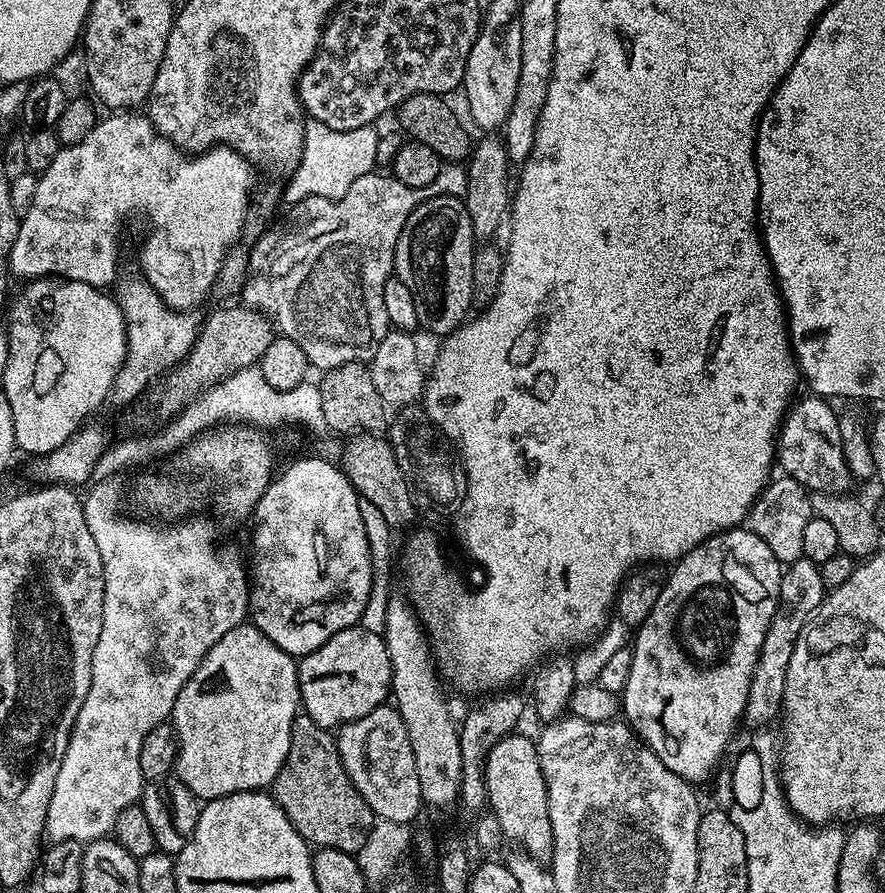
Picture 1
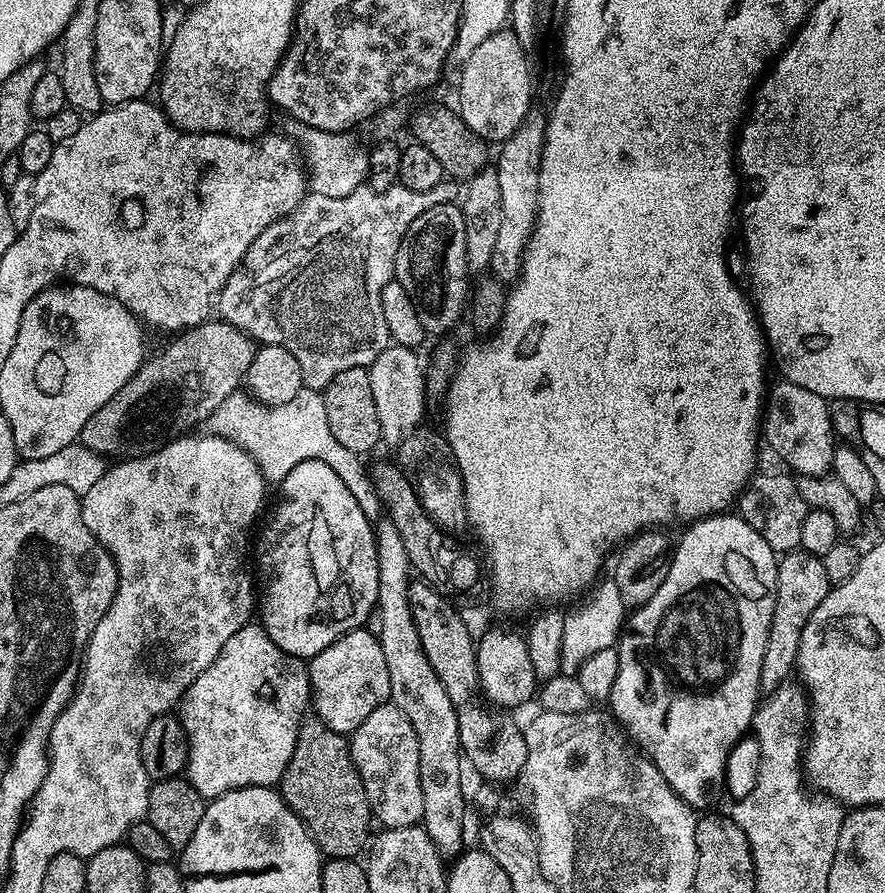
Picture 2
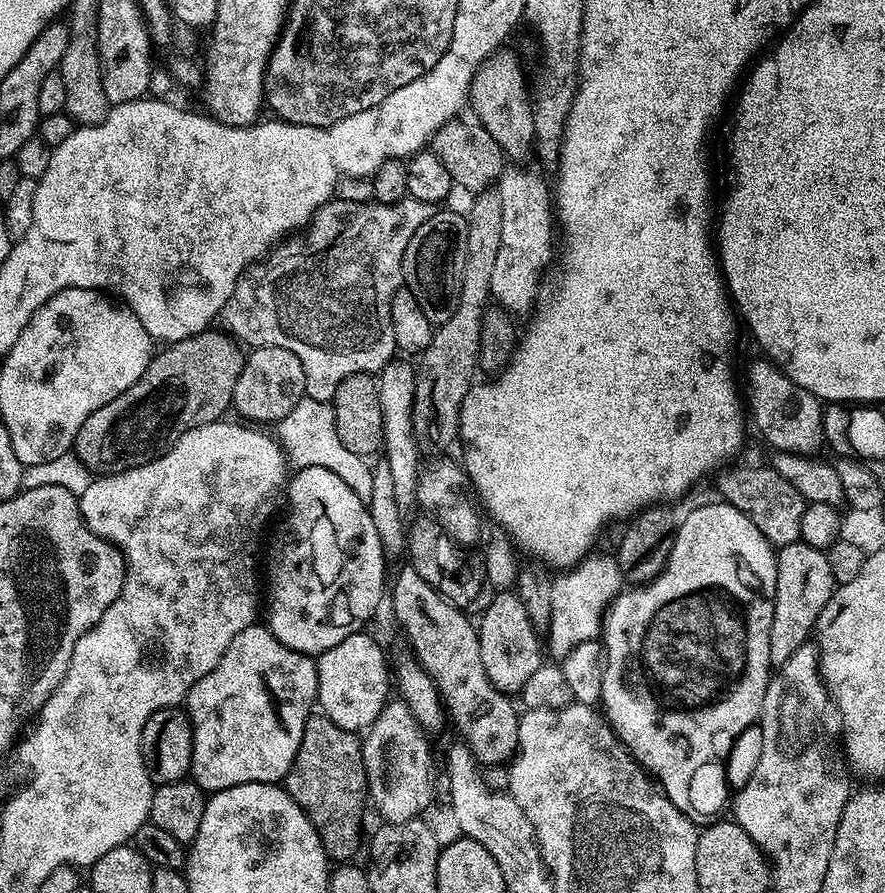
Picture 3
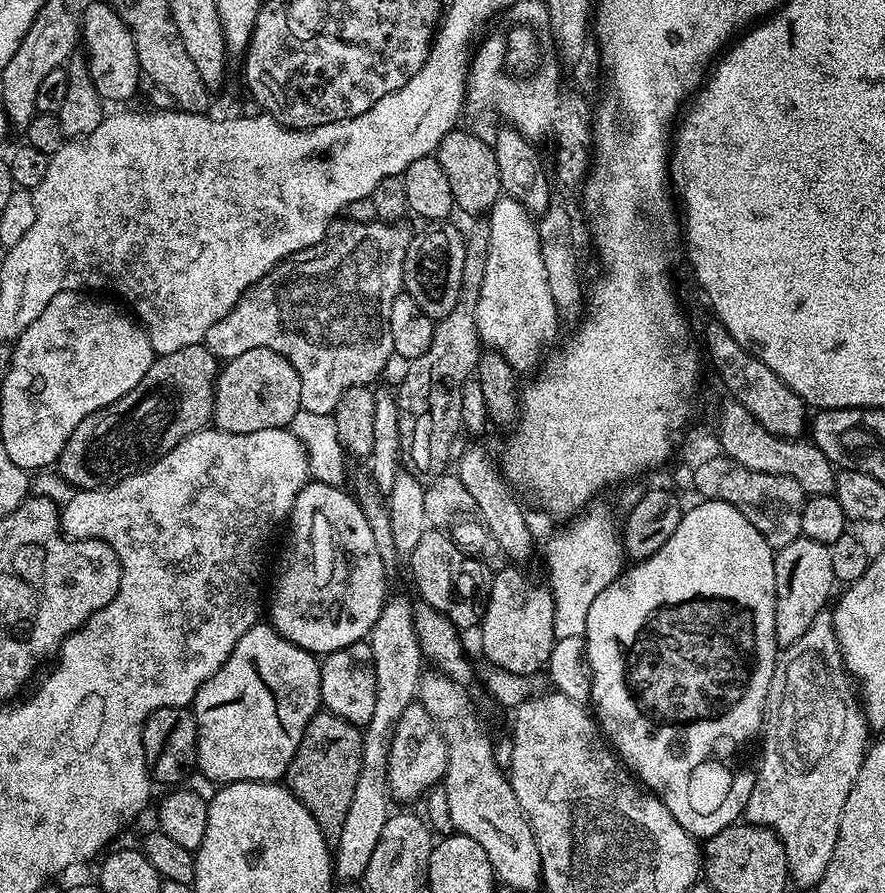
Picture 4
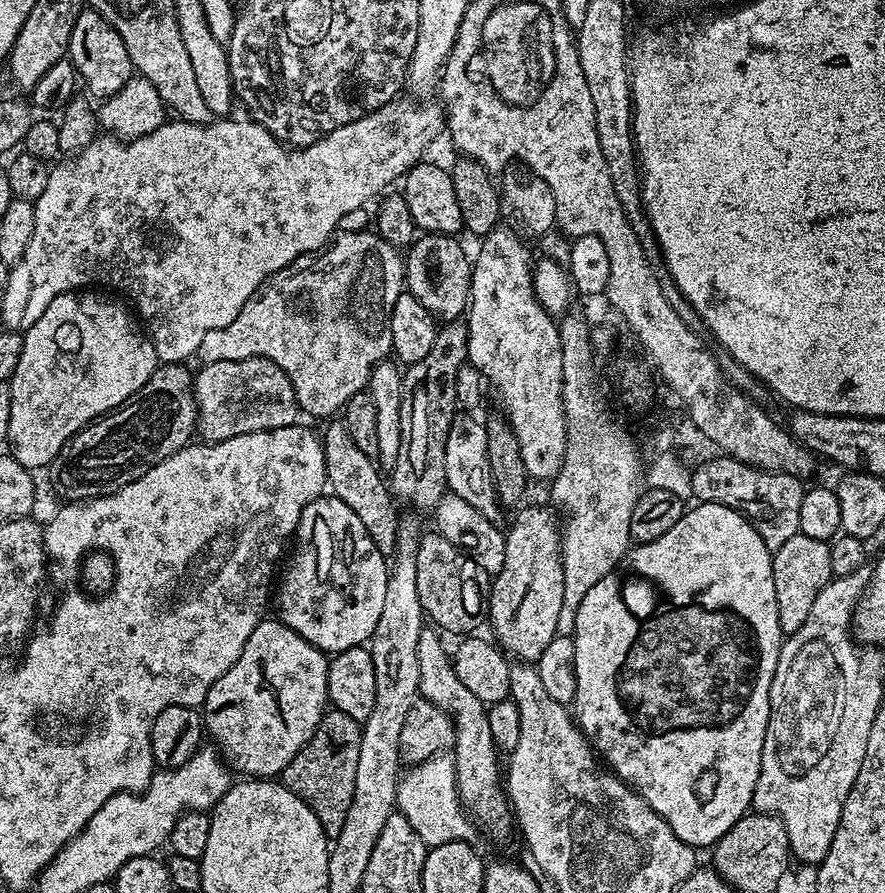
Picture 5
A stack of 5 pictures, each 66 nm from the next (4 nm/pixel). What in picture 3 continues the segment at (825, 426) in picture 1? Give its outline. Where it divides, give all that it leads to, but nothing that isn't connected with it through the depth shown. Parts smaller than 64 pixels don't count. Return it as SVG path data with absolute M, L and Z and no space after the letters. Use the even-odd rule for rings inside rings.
M759 358L752 361L746 368L743 376L742 386L744 389L744 400L752 423L758 428L761 436L778 452L790 452L802 456L812 456L816 450L823 447L824 418L822 402L816 396L810 394L805 387L798 386L783 371L776 367L770 360Z

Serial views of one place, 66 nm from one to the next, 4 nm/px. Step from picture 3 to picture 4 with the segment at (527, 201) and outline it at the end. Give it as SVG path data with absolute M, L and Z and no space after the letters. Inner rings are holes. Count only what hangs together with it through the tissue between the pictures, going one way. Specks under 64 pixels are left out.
M501 196L493 204L487 226L486 267L482 290L478 290L478 334L487 349L503 354L513 372L531 373L541 363L546 346L553 342L560 326L542 258L539 227L525 206L509 196Z

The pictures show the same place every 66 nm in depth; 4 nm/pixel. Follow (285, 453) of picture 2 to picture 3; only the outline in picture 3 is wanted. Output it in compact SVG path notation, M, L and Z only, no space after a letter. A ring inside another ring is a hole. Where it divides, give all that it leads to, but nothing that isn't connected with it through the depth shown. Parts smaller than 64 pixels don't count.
M304 397L286 418L277 423L276 430L278 430L277 439L293 469L322 466L323 469L331 470L350 487L350 490L354 491L358 498L368 503L373 490L371 465L363 457L351 453L342 446L337 427L334 426L334 410L331 403L322 403Z

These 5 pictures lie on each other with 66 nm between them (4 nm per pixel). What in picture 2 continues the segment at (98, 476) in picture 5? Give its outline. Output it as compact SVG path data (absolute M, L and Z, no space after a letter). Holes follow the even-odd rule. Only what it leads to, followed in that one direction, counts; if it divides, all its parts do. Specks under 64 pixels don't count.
M219 318L186 328L157 356L149 355L140 368L82 426L79 443L105 458L149 456L169 440L203 425L218 406L245 383L257 345L251 336Z

